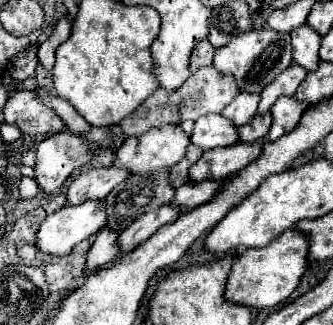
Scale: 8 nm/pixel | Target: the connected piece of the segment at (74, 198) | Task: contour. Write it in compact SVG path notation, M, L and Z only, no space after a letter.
M90 168L70 184L68 204L80 204L84 200L102 200L114 186L118 186L128 176L130 172L126 172L126 168Z

